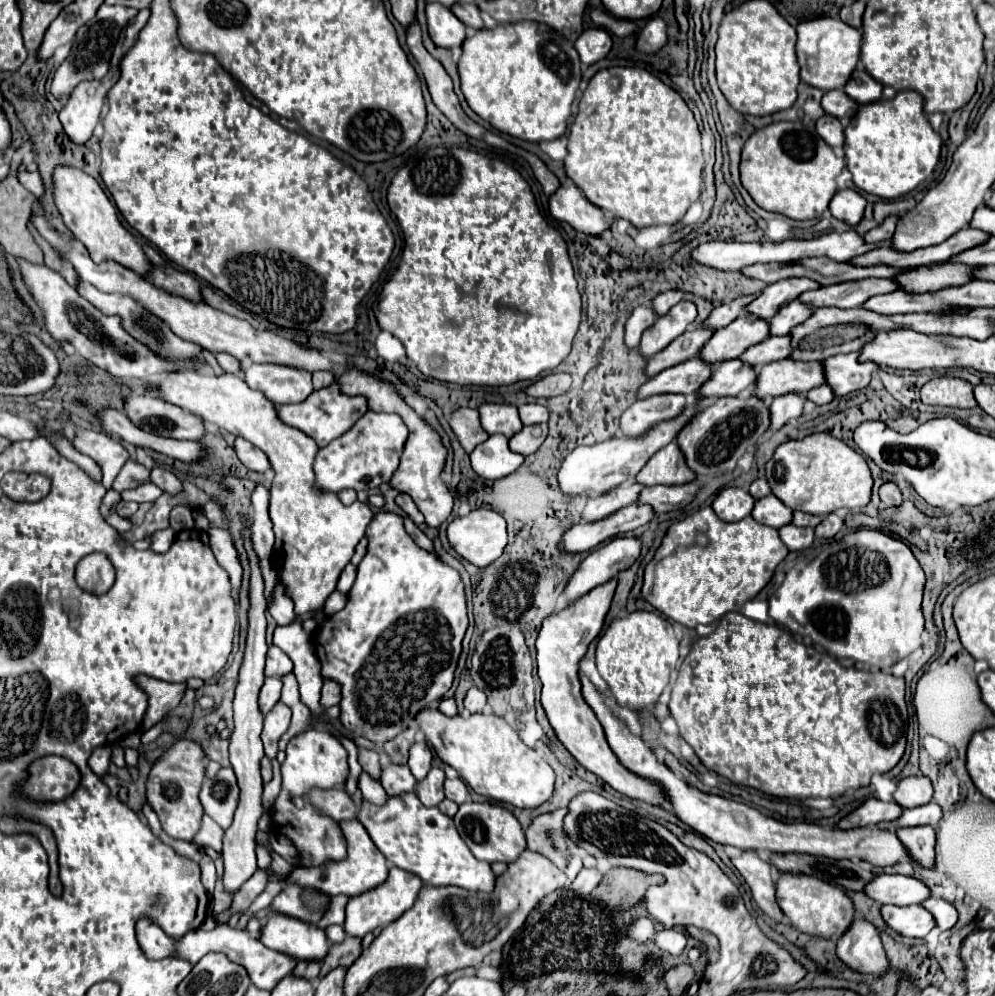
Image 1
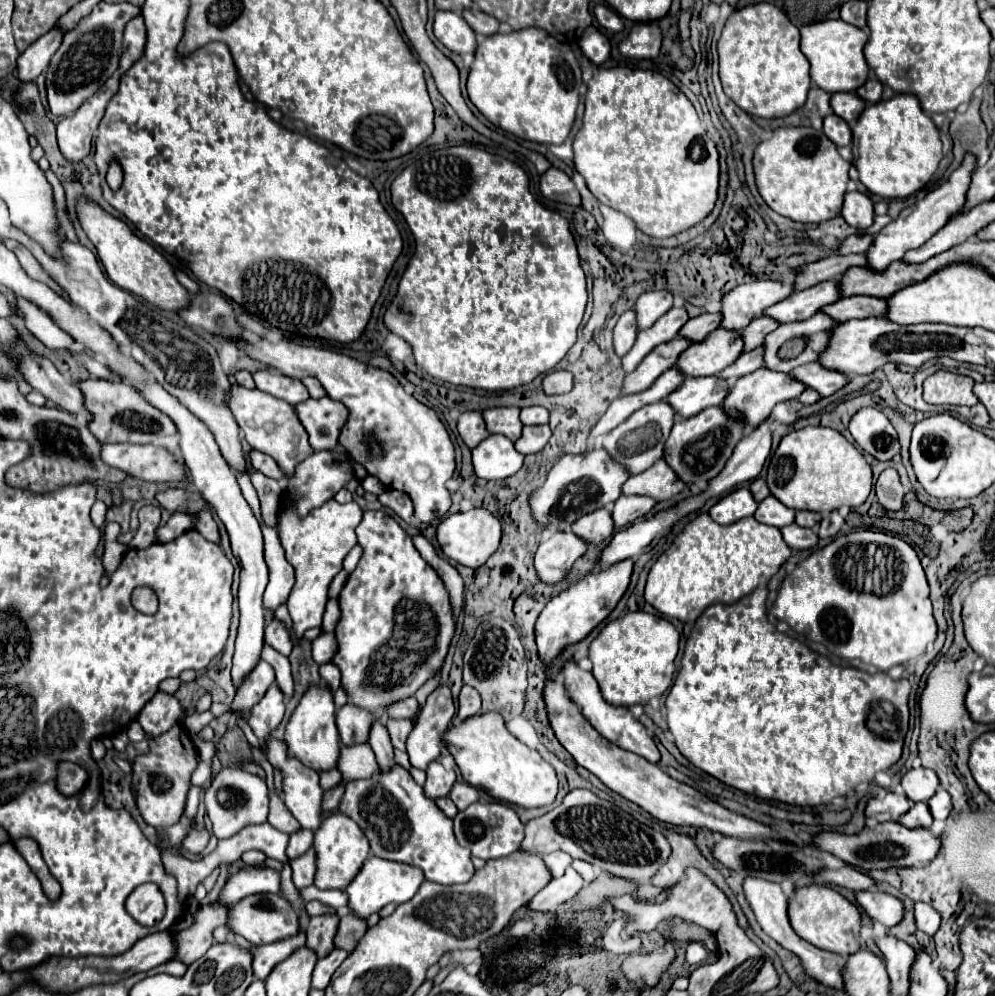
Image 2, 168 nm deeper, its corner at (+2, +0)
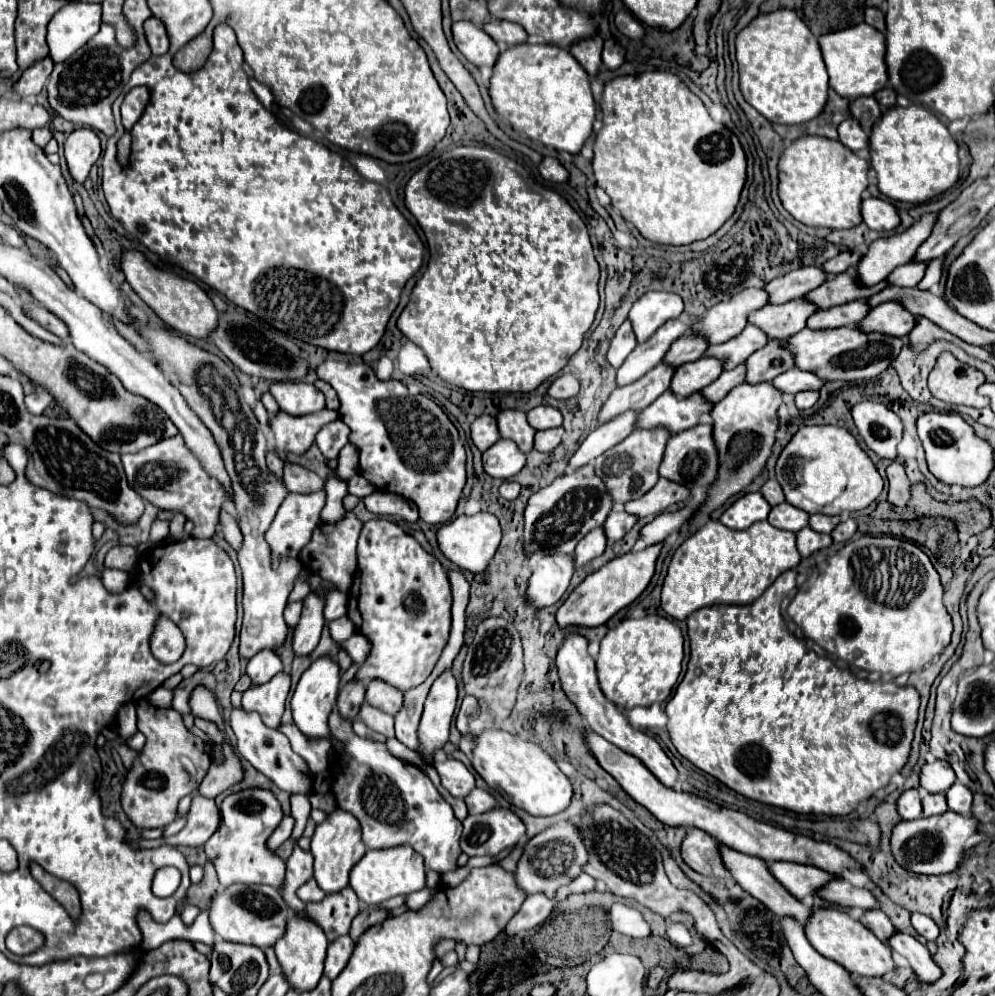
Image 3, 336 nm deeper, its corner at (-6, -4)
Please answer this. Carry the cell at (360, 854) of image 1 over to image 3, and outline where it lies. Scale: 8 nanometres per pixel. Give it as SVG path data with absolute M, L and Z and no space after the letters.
M334 809L332 813L326 815L326 819L320 825L316 825L310 847L314 855L314 877L324 893L338 893L348 885L352 867L366 853L366 847L360 835L362 835L360 823L348 811L342 811L342 809Z

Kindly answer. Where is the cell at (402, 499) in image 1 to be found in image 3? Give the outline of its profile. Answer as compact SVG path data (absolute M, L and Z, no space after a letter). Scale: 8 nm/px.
M374 491L374 493L366 495L362 501L370 513L394 515L394 517L400 517L400 519L410 521L410 523L418 521L416 507L408 499L404 499L402 495L388 493L388 491Z

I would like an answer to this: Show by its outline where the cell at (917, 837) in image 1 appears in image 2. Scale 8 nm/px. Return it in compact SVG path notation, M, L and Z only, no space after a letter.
M916 803L906 815L900 817L900 825L908 829L926 829L932 825L932 815L926 803Z

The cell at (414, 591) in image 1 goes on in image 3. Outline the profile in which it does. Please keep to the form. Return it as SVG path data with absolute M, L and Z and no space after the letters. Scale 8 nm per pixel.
M372 519L364 523L358 539L358 569L348 593L348 617L356 625L356 631L370 639L372 651L366 663L360 665L356 677L368 681L372 679L372 675L376 675L378 679L384 679L400 691L424 683L430 677L440 651L444 649L444 643L448 641L450 603L452 597L448 575L434 555L426 553L420 543L414 537L406 535L396 523L384 519Z

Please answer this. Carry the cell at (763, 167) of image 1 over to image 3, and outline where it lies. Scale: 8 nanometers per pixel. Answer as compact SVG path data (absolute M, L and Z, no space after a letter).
M800 137L784 149L780 163L780 199L786 211L800 223L826 229L852 229L862 223L860 203L868 187L870 163L860 159L840 141L826 137Z

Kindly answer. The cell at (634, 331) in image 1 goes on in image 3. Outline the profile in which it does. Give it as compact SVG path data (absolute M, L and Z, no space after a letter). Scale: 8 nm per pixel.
M624 321L610 341L610 349L608 349L608 355L606 355L608 363L614 369L618 369L634 347L636 347L636 337L632 335L632 325L628 321Z

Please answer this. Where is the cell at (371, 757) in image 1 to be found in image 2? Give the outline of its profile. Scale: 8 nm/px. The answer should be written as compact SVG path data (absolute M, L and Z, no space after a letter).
M346 703L336 713L336 725L338 725L340 741L346 747L352 747L358 743L368 743L372 723L374 723L372 713L362 711L360 707L354 707L350 703Z

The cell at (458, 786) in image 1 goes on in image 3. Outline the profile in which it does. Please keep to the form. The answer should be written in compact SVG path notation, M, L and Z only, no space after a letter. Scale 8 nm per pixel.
M484 789L472 791L472 795L468 795L464 801L468 805L468 813L486 813L496 807L496 799Z

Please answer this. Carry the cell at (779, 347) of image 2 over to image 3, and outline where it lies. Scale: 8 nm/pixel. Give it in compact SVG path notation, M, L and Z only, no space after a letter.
M774 339L746 359L746 383L772 381L788 369L792 369L792 359L788 359L788 351L780 351L780 341Z

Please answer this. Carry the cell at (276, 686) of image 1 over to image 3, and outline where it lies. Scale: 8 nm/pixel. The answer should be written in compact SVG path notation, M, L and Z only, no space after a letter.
M274 649L258 651L246 665L246 673L250 675L252 683L266 683L266 679L272 679L272 675L280 671L282 671L282 661Z

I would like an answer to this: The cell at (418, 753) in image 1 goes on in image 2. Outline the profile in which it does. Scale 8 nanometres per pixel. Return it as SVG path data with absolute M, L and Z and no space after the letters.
M446 685L438 687L424 703L420 717L406 739L406 751L412 767L426 771L428 763L438 759L442 747L440 735L450 725L454 715L456 715L456 707L450 689Z

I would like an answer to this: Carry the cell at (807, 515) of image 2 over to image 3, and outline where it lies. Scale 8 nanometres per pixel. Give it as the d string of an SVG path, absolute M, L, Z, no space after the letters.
M810 515L810 527L818 533L830 533L840 523L840 517L828 517L828 515Z

